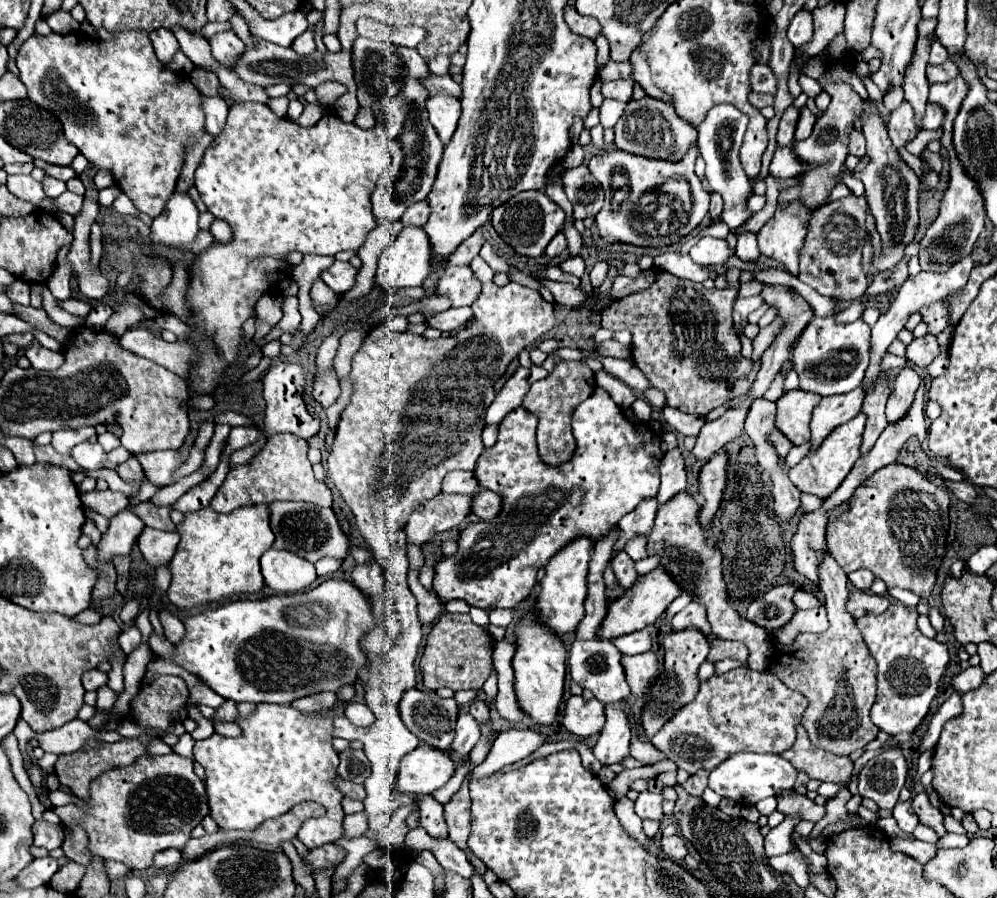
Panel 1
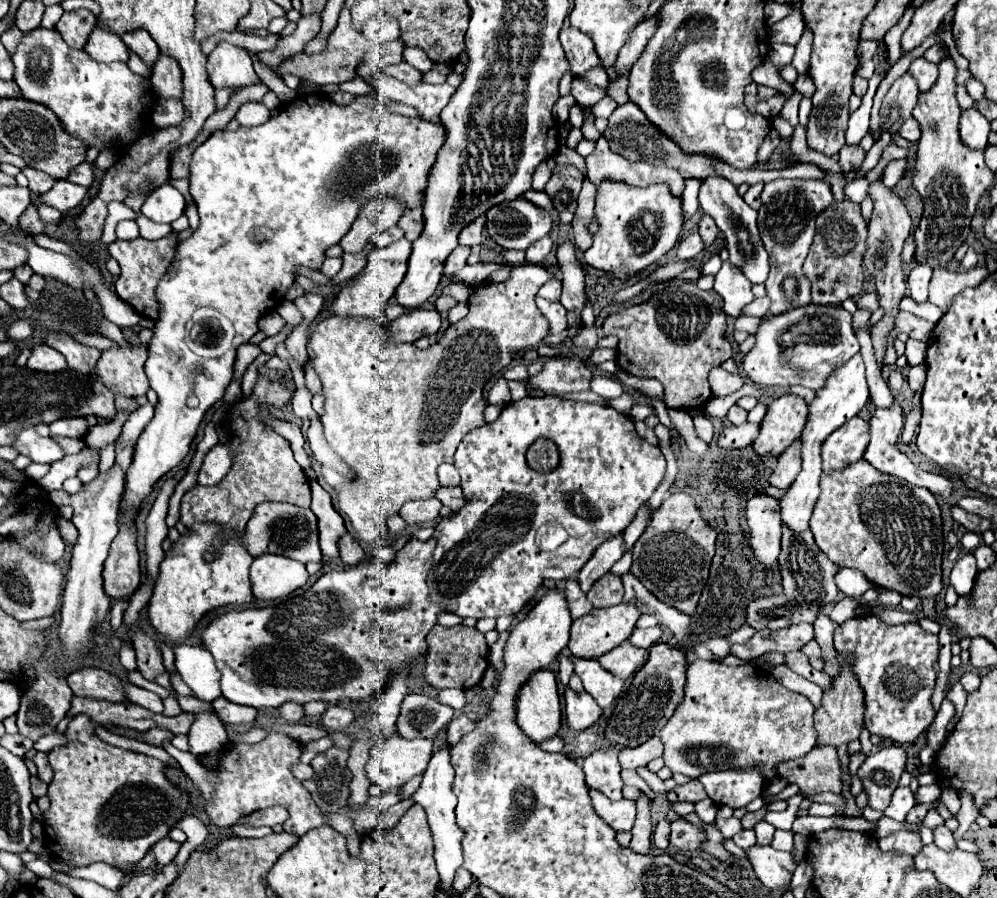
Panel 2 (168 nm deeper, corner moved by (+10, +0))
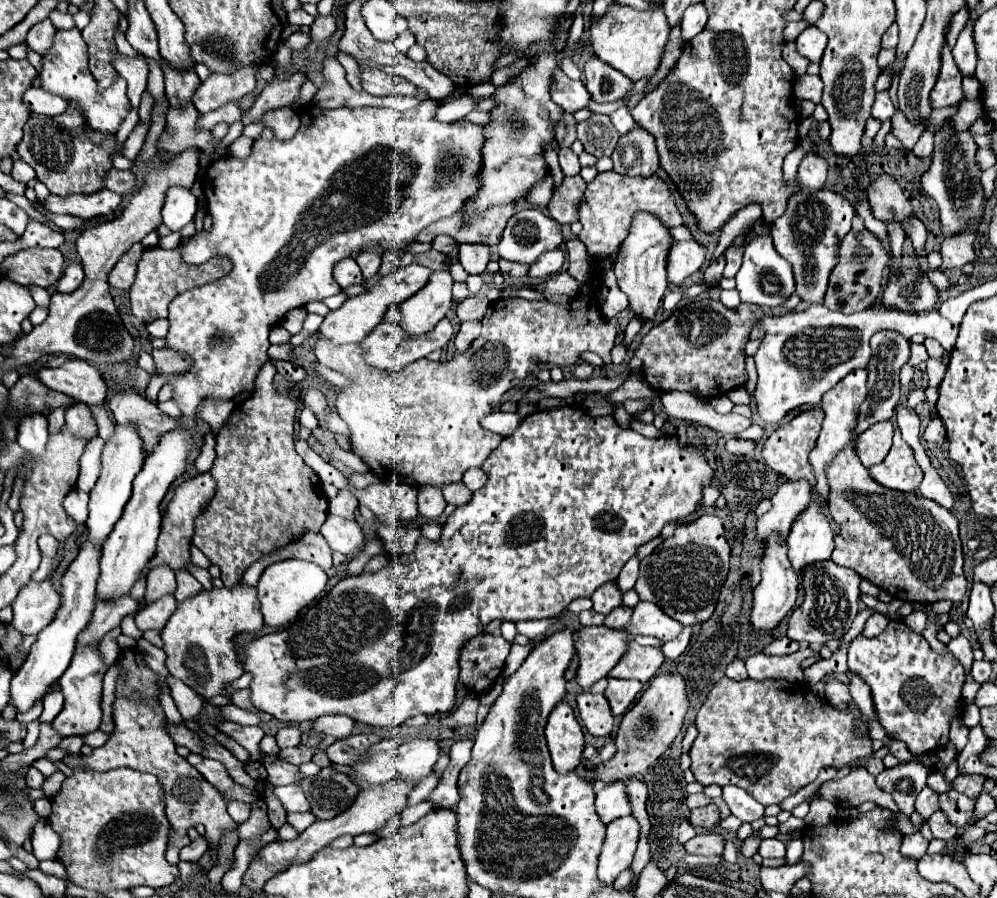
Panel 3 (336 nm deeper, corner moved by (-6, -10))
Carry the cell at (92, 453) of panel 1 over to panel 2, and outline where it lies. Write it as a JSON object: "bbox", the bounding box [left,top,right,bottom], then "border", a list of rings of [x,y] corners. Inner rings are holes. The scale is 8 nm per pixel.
{"bbox":[12,428,64,464],"border":[[[22,428],[12,448],[16,448],[18,454],[24,454],[32,462],[40,464],[52,464],[64,456],[64,452],[60,452],[58,444],[52,438],[38,436],[34,428]]]}

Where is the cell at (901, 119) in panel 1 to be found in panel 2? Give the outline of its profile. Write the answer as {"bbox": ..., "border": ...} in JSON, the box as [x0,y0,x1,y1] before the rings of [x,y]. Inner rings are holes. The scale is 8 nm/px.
{"bbox":[880,72,920,132],"border":[[[906,72],[898,80],[894,80],[892,86],[888,88],[888,92],[882,100],[882,108],[880,108],[882,130],[898,132],[900,124],[912,116],[912,110],[918,102],[918,94],[920,94],[918,84],[910,72]]]}

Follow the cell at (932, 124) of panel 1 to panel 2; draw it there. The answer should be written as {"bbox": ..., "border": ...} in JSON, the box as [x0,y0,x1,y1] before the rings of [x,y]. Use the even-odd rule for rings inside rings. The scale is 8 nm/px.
{"bbox":[898,118,920,142],"border":[[[908,118],[908,120],[900,126],[898,134],[900,134],[902,138],[906,138],[908,142],[918,142],[918,138],[920,138],[920,128],[918,128],[918,124],[916,124],[914,118]]]}

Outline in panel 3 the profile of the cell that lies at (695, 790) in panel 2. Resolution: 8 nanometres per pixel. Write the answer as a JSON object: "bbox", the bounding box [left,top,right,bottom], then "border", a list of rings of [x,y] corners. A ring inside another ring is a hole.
{"bbox":[690,804,720,828],"border":[[[708,804],[702,808],[694,808],[690,812],[690,822],[694,826],[702,826],[702,828],[714,828],[720,820],[720,810],[716,804]]]}

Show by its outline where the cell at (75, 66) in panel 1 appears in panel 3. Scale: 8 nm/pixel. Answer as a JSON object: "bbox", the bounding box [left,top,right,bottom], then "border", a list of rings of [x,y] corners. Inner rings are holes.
{"bbox":[38,28,132,134],"border":[[[78,28],[72,30],[58,30],[54,36],[54,44],[48,48],[48,52],[42,56],[42,70],[38,74],[40,78],[40,88],[64,98],[66,102],[78,104],[78,108],[86,116],[86,124],[92,130],[100,130],[106,134],[116,134],[118,128],[122,126],[124,118],[132,110],[130,100],[126,96],[126,80],[116,78],[110,88],[100,90],[96,78],[88,70],[88,60],[86,60],[86,44],[80,36]]]}

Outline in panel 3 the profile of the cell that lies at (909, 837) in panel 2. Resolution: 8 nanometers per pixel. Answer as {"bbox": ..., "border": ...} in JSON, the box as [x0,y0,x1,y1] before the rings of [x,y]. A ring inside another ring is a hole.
{"bbox":[900,832,928,860],"border":[[[916,832],[916,834],[904,836],[900,850],[902,850],[904,856],[910,856],[910,858],[920,860],[926,854],[926,848],[928,848],[928,840],[920,832]]]}

